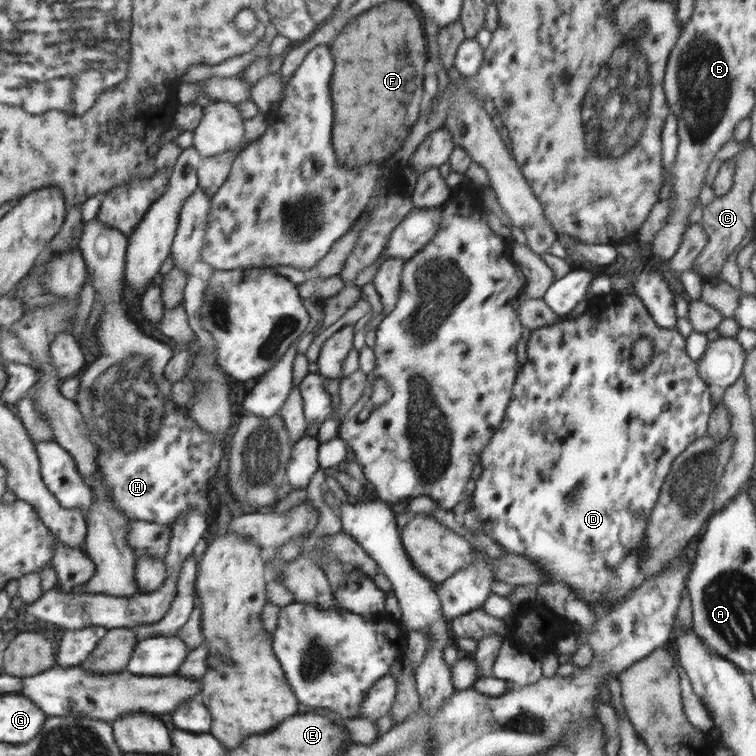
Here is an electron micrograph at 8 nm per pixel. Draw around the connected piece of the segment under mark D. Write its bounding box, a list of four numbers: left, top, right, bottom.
[470,291,711,607]

